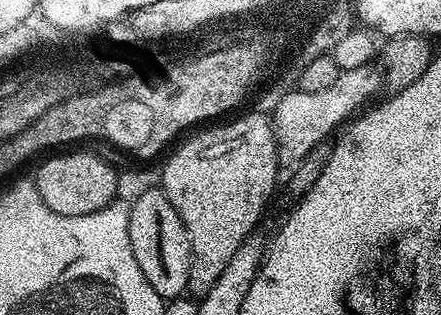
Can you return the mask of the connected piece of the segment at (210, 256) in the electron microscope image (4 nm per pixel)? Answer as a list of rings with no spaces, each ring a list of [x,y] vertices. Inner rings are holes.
[[[248,112],[229,124],[200,132],[185,144],[179,144],[175,145],[176,153],[165,162],[158,184],[189,232],[192,265],[187,291],[199,298],[207,294],[214,282],[218,282],[222,270],[226,270],[230,258],[234,258],[234,250],[257,231],[256,223],[263,218],[264,207],[272,200],[276,175],[282,171],[282,165],[276,154],[276,131],[272,129],[272,121],[260,112]]]

